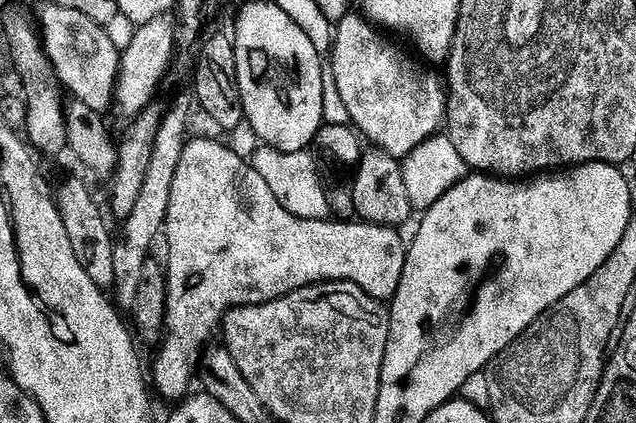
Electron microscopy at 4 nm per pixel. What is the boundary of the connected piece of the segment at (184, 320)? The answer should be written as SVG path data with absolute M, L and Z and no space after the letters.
M191 138L189 142L187 142L184 153L180 157L180 165L176 169L176 177L172 181L172 197L170 198L170 204L168 205L168 217L166 218L166 226L164 228L164 243L166 239L167 245L170 246L170 260L167 261L166 268L164 268L164 274L166 277L166 322L164 324L164 334L161 336L161 338L163 337L162 348L159 349L158 360L156 360L154 363L154 379L152 375L152 387L153 390L156 392L156 395L156 390L158 390L158 395L160 398L167 399L168 402L175 402L174 404L177 404L179 401L185 400L187 396L191 394L192 388L190 388L190 386L192 386L194 383L194 375L190 371L182 371L182 367L194 367L197 365L198 358L200 358L202 355L202 346L204 346L205 343L209 341L210 334L212 334L214 331L214 323L221 324L223 320L225 320L226 316L229 315L235 307L255 307L255 305L257 305L258 303L270 303L274 299L279 299L280 297L284 297L285 295L291 295L293 291L299 291L300 289L304 289L305 287L311 287L314 283L354 283L358 287L359 291L364 292L364 294L366 295L372 296L373 299L379 301L393 300L394 294L398 291L398 286L400 285L400 281L402 280L404 265L406 264L406 253L408 250L407 244L405 242L402 244L402 239L400 236L398 236L399 232L392 227L380 227L376 223L367 223L365 221L357 221L358 223L334 222L335 221L331 221L330 219L301 219L300 217L296 217L292 213L288 213L288 209L284 209L284 205L280 205L280 201L276 197L276 193L272 193L272 189L268 189L268 181L264 181L264 177L260 177L260 173L253 165L247 162L247 160L245 163L245 161L242 160L236 152L229 151L229 149L226 148L224 144L217 143L217 141L214 139Z

